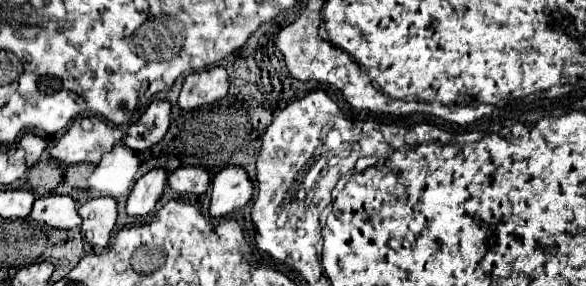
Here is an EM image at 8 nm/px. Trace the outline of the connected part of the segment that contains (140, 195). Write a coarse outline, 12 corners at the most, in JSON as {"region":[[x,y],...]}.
{"region":[[165,170],[141,176],[127,198],[127,214],[147,216],[161,198]]}

